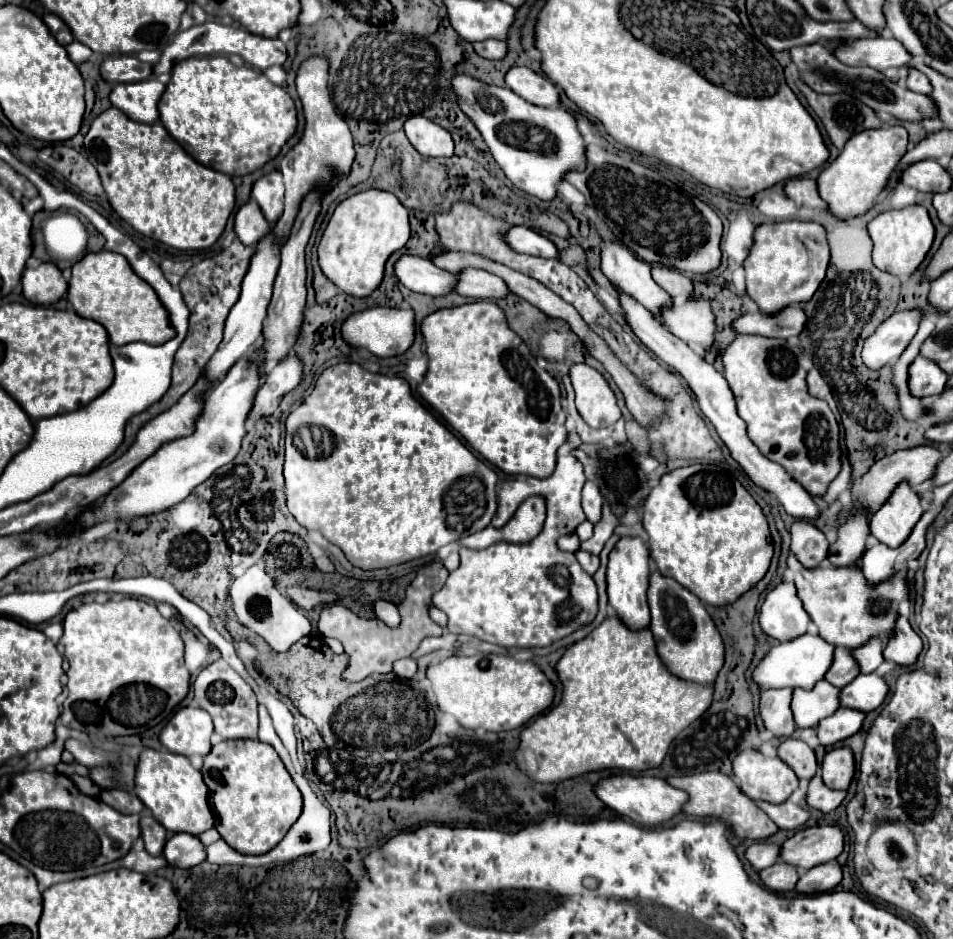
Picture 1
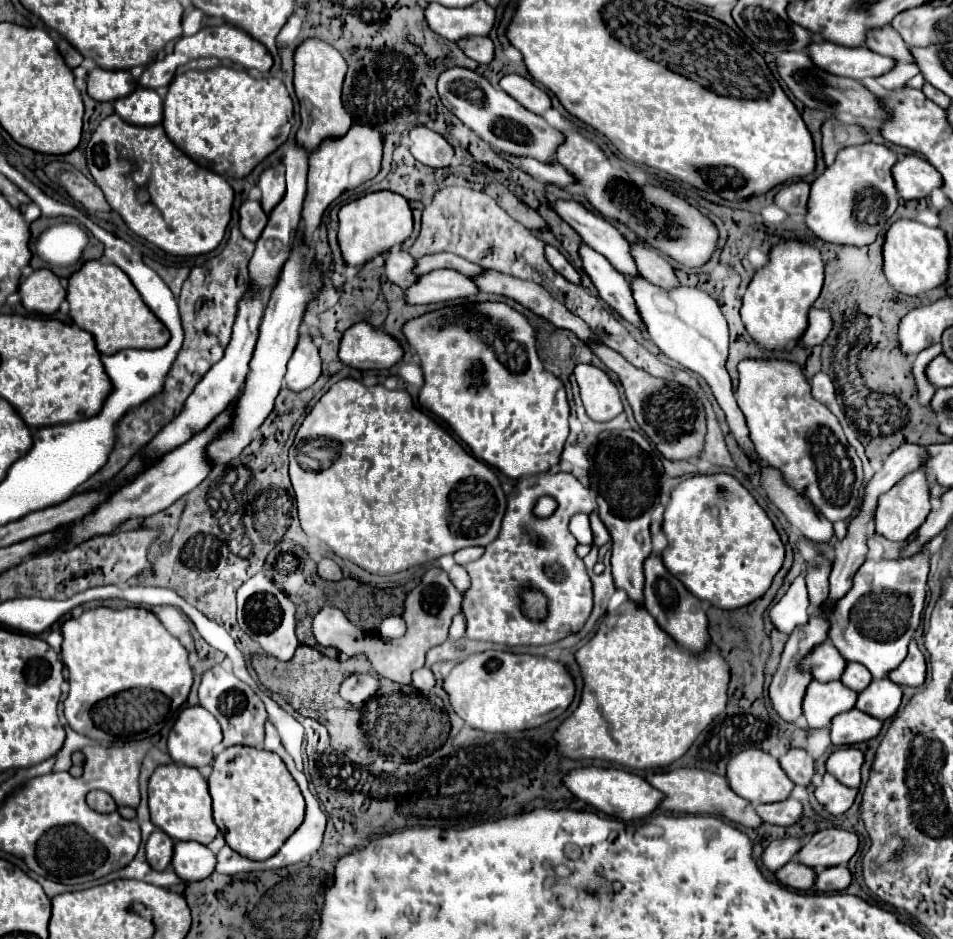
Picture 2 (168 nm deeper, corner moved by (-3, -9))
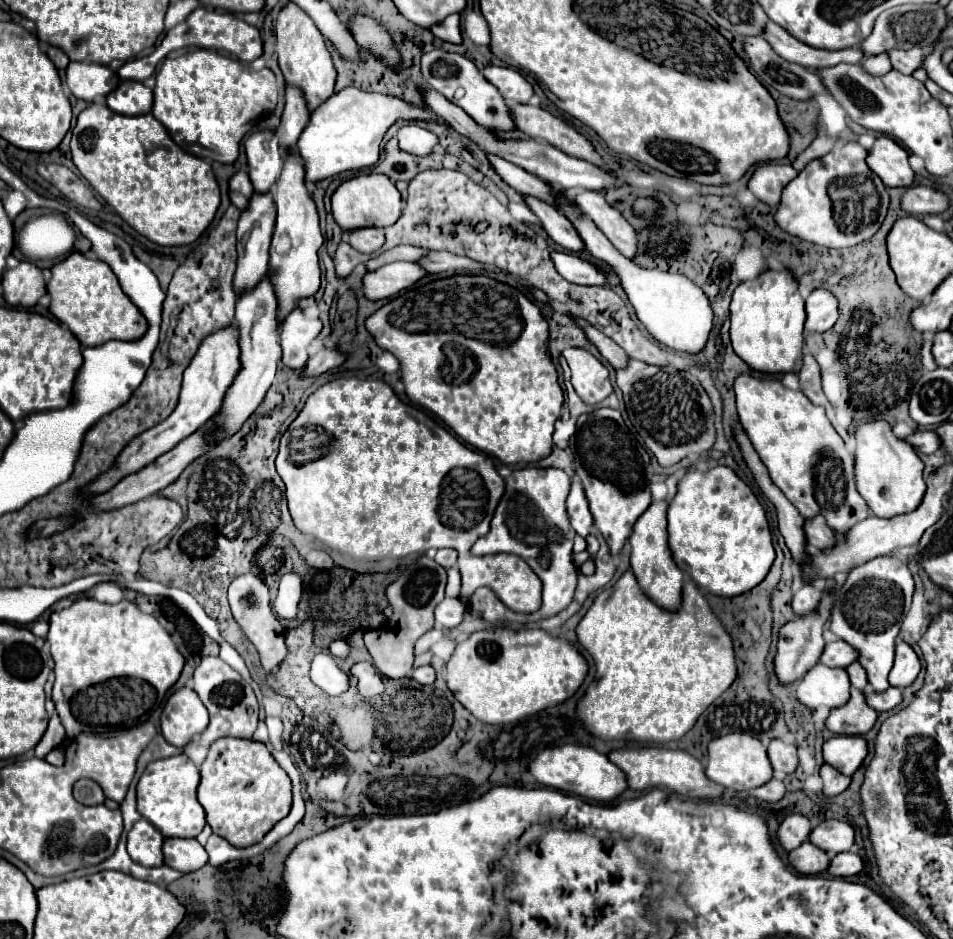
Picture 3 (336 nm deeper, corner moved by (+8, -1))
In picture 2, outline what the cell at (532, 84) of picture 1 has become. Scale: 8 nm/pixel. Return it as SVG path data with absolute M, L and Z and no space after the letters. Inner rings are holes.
M508 74L500 80L500 88L534 114L544 114L552 106L548 92L538 88L532 80L524 78L524 76Z

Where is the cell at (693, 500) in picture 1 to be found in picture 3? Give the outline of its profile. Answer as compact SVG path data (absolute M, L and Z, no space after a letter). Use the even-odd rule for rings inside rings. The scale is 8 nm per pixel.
M715 466L707 472L691 470L679 480L677 496L669 504L669 548L677 566L689 574L699 588L709 590L709 594L733 598L751 588L755 588L769 572L775 550L771 542L771 532L767 524L767 516L751 488L727 466Z

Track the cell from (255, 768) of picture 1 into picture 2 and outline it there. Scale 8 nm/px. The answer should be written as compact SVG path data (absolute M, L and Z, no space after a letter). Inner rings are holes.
M230 746L224 752L220 752L214 758L214 768L208 778L210 784L210 796L212 796L213 819L222 836L226 838L226 844L250 858L250 860L266 860L278 852L278 848L284 844L284 840L302 824L304 820L304 796L290 776L286 764L280 760L280 756L274 756L268 750L250 748L250 746Z

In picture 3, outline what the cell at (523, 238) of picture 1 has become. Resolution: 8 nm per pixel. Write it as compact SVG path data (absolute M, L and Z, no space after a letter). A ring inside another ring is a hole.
M553 252L553 262L557 272L573 282L573 284L587 284L587 286L607 286L607 274L593 262L571 254L571 252Z

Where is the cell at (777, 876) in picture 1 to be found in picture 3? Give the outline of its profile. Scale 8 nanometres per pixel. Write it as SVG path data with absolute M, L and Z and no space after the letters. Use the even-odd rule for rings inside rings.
M807 840L799 848L789 852L789 862L801 874L821 874L821 872L825 872L829 868L831 858L829 858L827 852L823 852L821 848L813 846Z

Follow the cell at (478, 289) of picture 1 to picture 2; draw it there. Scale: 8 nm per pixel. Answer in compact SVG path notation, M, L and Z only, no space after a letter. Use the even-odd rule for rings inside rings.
M434 270L420 276L418 284L414 284L414 288L408 288L404 294L410 304L436 304L456 298L468 298L478 292L480 290L470 276L456 270Z

